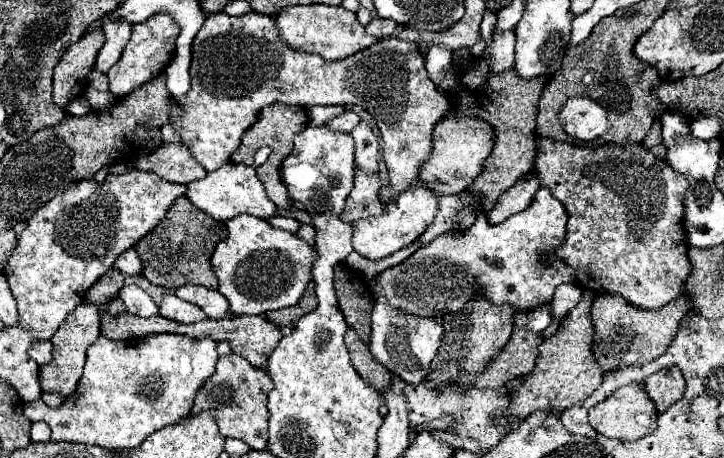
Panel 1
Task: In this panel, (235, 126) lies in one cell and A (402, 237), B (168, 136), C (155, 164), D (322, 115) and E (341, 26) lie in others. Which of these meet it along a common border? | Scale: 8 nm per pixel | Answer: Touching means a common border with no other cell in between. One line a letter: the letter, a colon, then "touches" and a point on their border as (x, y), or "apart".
A: touches (404, 191)
B: touches (178, 131)
C: touches (194, 158)
D: touches (329, 104)
E: touches (316, 53)

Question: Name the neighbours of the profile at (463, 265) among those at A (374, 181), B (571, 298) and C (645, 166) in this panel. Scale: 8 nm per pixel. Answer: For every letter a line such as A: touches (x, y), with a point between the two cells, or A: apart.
A: apart
B: touches (557, 287)
C: touches (565, 231)

